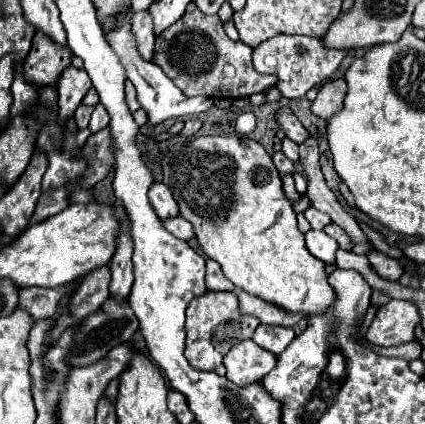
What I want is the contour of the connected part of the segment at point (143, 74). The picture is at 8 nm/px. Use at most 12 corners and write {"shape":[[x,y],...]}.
{"shape":[[130,16],[106,34],[120,56],[148,124],[212,108],[212,98],[186,98],[160,66],[144,62]]}

